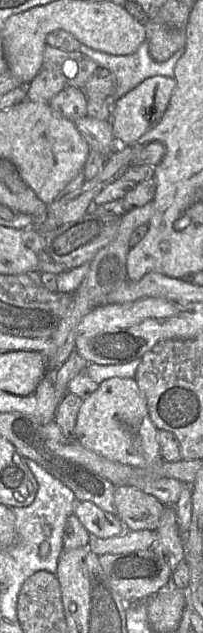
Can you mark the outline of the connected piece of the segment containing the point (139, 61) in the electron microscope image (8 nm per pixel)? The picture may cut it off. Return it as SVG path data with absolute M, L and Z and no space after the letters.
M148 37L136 52L129 55L113 55L97 51L84 44L80 51L90 57L99 68L110 70L116 77L116 87L108 98L112 105L116 100L130 92L144 80L154 76L174 78L177 61L184 53L184 48L175 52L167 61L157 62L150 55Z

